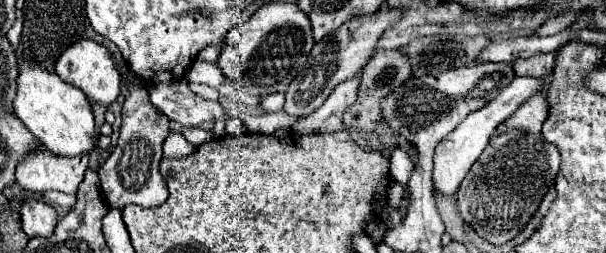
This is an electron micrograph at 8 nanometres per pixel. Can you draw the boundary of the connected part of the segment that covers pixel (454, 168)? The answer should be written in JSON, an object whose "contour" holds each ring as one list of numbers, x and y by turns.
{"contour":[[516,76,510,86,506,86,506,90,502,90,498,94,498,98,494,98,492,102,488,102,484,108,472,112,470,116,466,116,458,128,454,132,450,132,438,146,434,152,434,188,442,194,454,194,460,186,460,182,464,180,464,176,468,174,468,170,472,168,472,164,478,160,478,156,484,152,484,148,490,142,490,136,494,134,496,126,502,124,506,118,510,118,510,114,514,114,514,110,518,110,518,106,522,106,522,102,526,102,530,96,548,90,548,80,546,78,522,78]]}

